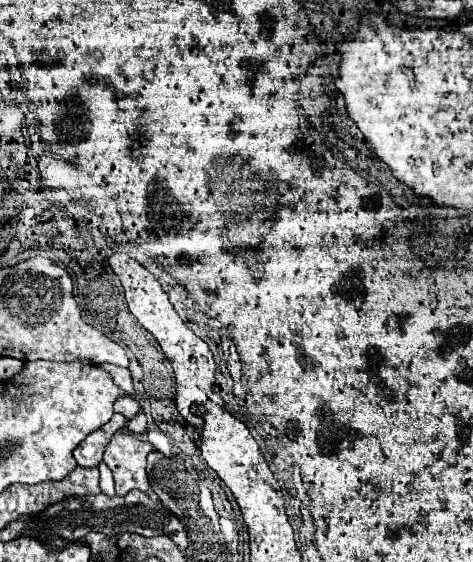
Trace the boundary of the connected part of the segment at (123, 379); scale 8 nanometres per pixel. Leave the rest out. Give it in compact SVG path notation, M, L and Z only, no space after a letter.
M102 364L100 368L104 368L106 372L110 372L112 380L118 382L118 386L122 386L124 392L128 392L130 396L134 396L132 378L130 378L130 370L128 370L128 368L120 368L120 366L114 366L114 364Z

